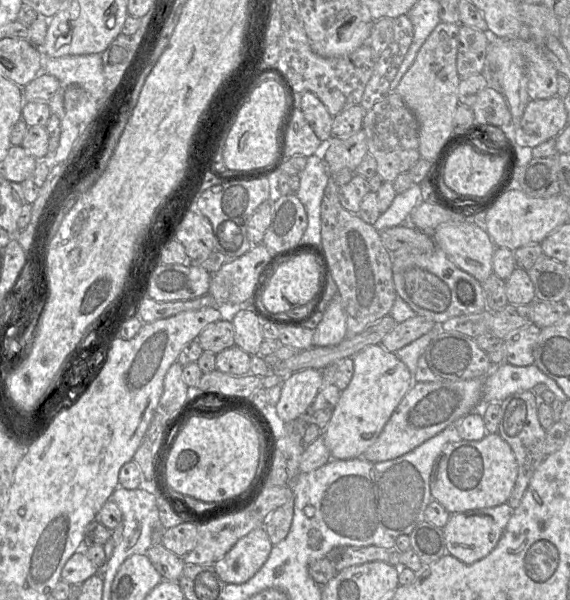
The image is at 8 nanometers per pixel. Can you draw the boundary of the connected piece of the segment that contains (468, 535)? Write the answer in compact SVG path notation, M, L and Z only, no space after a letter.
M508 503L499 506L452 513L442 528L448 553L464 564L474 564L485 558L501 539L514 509Z

